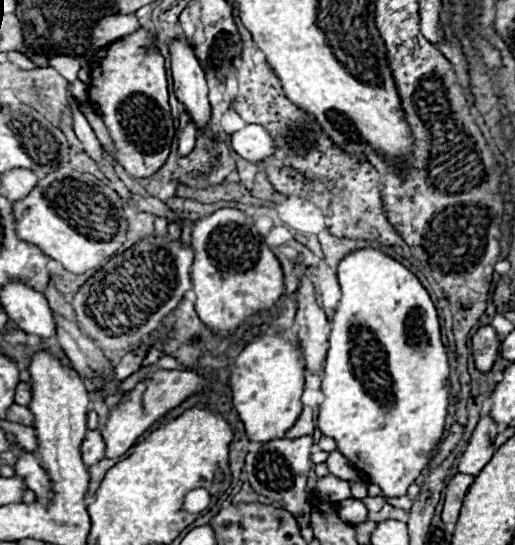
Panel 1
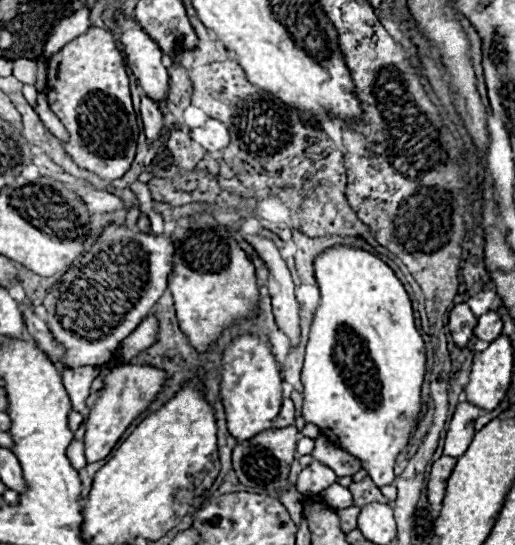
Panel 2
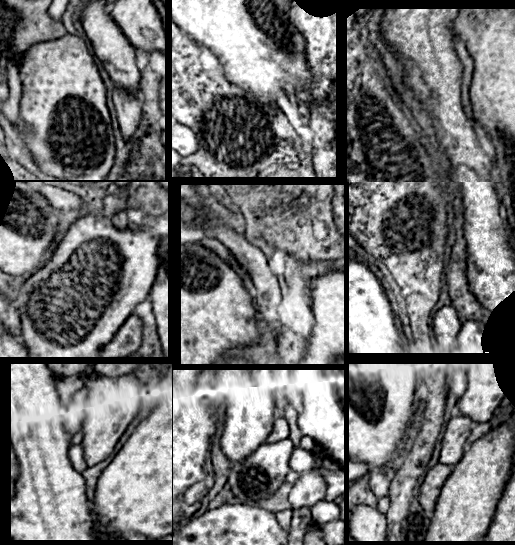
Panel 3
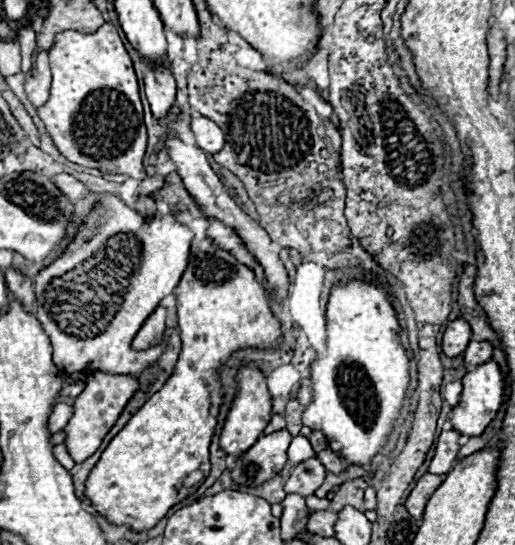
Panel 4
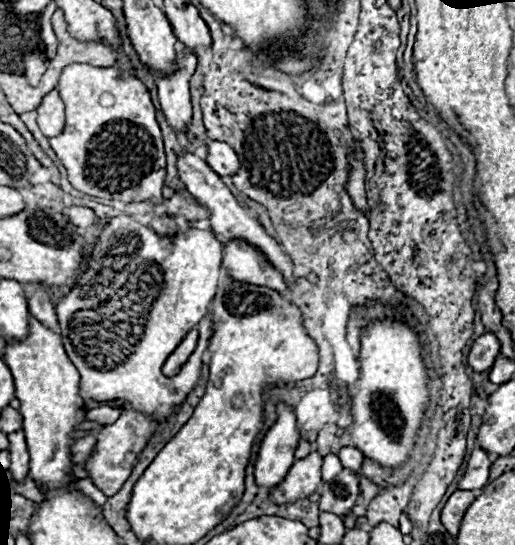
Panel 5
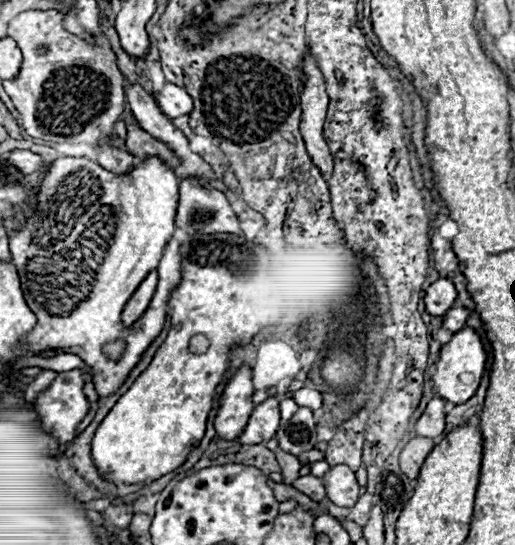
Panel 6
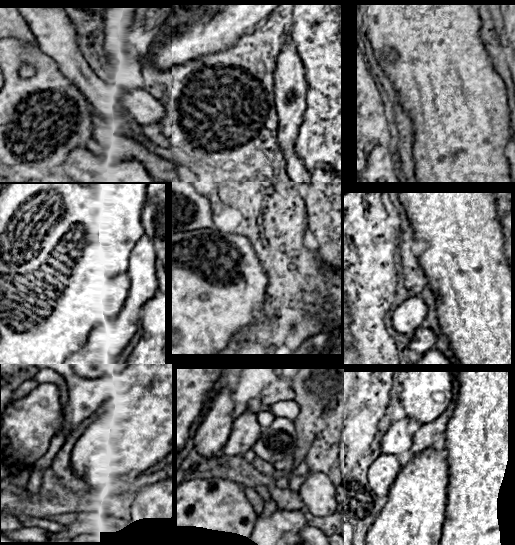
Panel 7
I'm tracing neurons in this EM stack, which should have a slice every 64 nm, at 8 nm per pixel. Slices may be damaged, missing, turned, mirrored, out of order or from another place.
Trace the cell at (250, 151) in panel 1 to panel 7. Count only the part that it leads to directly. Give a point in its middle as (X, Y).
(149, 111)

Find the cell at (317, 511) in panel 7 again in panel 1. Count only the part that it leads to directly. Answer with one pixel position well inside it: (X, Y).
(392, 540)

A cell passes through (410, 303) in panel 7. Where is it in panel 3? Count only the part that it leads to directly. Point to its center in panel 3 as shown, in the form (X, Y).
(446, 326)

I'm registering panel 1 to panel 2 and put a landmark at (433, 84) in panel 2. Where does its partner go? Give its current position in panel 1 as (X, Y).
(469, 103)

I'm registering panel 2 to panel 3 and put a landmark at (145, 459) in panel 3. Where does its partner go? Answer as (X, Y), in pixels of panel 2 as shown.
(141, 457)

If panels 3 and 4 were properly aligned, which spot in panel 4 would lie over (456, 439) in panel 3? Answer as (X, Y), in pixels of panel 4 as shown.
(452, 449)

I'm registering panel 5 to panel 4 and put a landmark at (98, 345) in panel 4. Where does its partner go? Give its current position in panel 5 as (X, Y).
(128, 376)

